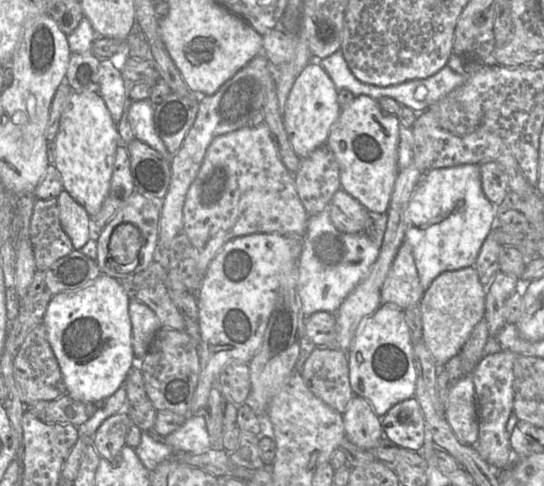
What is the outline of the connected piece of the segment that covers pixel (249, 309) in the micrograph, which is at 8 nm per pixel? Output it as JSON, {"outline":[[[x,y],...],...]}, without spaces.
{"outline":[[[267,233],[236,237],[227,242],[209,264],[201,289],[196,294],[201,331],[200,373],[196,391],[190,403],[191,414],[199,414],[203,410],[212,388],[219,381],[222,370],[229,362],[249,364],[261,347],[283,275],[295,266],[298,268],[303,237]]]}

